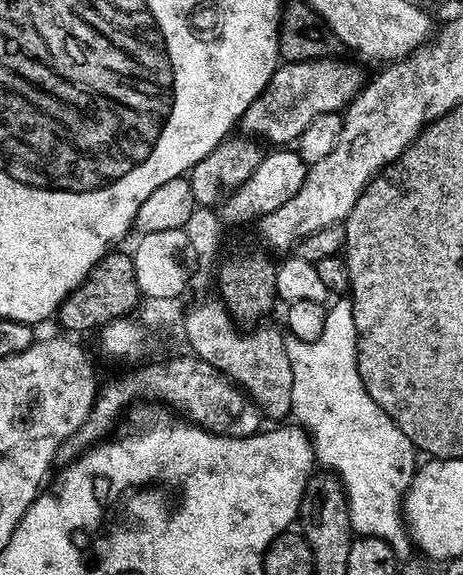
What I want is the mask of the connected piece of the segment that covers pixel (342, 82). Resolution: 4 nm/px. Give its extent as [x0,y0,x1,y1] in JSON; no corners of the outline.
[238,57,366,145]

